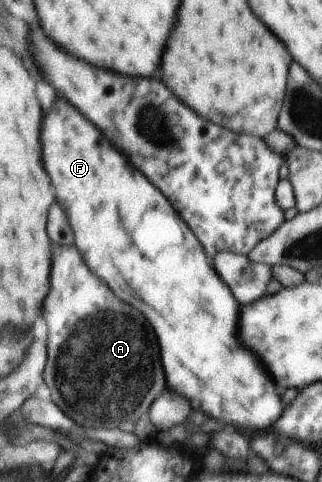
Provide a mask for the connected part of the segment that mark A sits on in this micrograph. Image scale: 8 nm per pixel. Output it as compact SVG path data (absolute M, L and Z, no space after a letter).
M55 246L55 272L51 272L51 282L53 282L51 284L51 296L47 296L47 304L43 306L43 316L47 318L47 326L49 326L49 338L47 338L48 361L44 377L48 388L51 390L52 402L80 425L89 428L117 429L132 427L139 419L147 418L151 404L165 392L165 384L167 384L163 364L161 364L159 340L157 340L157 334L155 334L153 326L149 324L149 320L139 310L135 310L133 306L119 300L111 292L111 288L97 274L93 274L89 270L89 266L85 264L85 260L83 260L81 252L77 250L77 246Z

